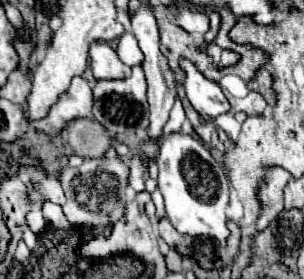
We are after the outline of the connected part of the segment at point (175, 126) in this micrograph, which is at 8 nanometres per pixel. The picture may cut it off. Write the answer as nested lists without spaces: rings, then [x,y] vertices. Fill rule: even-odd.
[[[177,97],[171,109],[169,119],[164,126],[163,136],[168,136],[173,132],[181,131],[186,126],[187,133],[193,131],[193,127],[185,115],[181,100]]]

